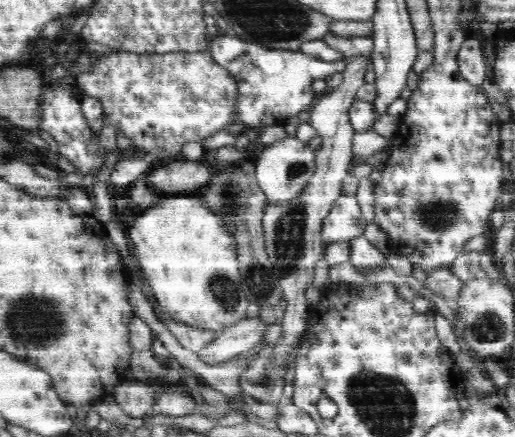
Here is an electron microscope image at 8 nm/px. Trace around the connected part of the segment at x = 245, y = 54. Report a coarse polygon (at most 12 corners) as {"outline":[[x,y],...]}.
{"outline":[[214,35],[214,62],[236,79],[238,123],[311,112],[316,79],[344,74],[300,50]]}

